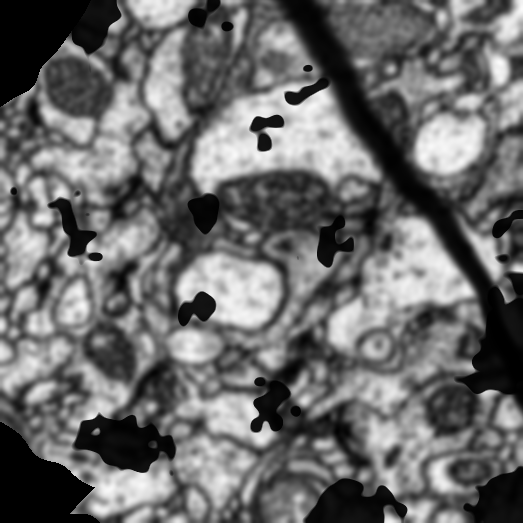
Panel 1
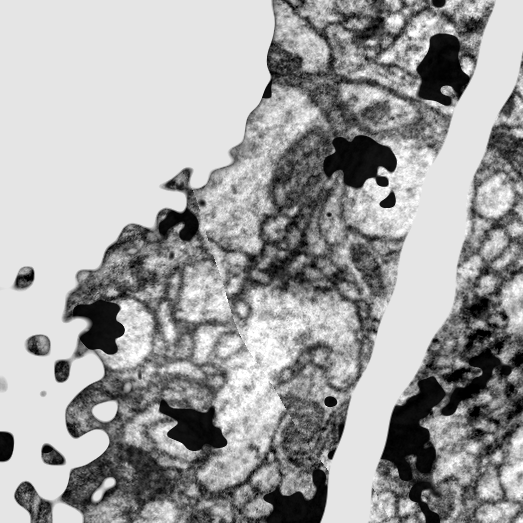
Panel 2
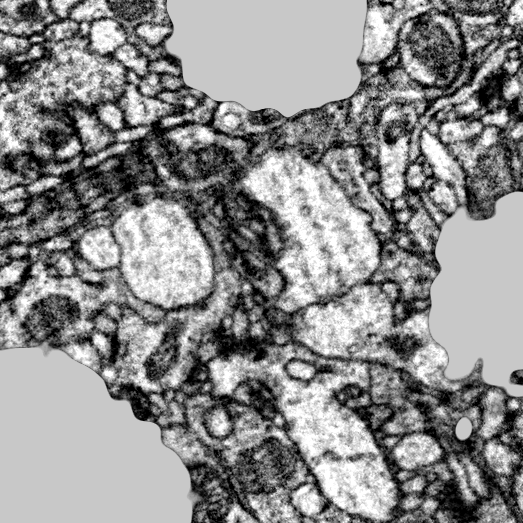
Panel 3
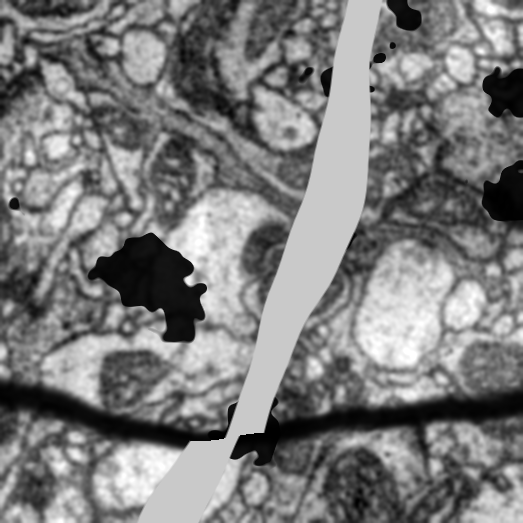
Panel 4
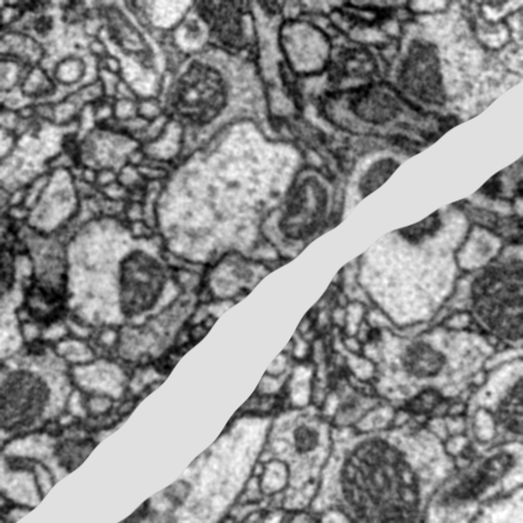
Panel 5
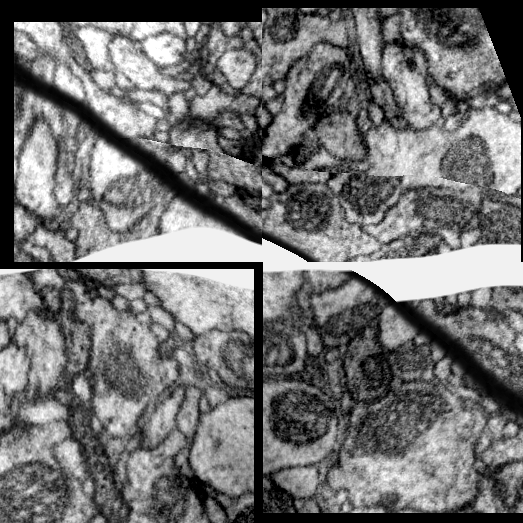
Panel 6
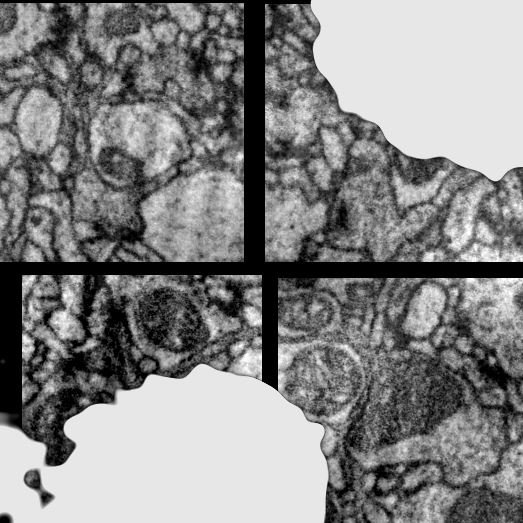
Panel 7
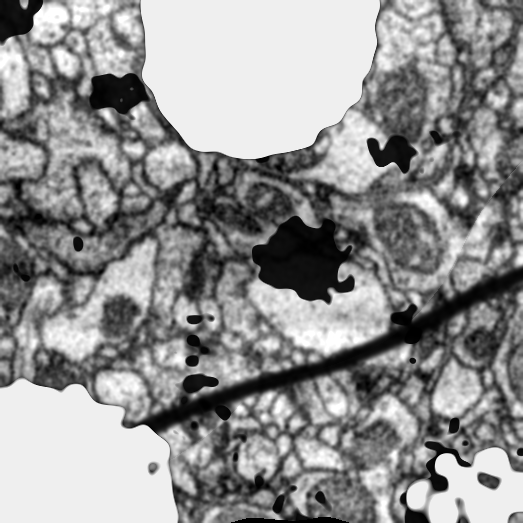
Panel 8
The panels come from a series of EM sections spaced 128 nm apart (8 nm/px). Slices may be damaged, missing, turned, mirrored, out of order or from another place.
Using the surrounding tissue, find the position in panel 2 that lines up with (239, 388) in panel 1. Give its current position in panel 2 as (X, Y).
(488, 268)

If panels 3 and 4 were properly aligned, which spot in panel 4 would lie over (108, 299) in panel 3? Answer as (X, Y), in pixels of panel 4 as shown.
(453, 355)

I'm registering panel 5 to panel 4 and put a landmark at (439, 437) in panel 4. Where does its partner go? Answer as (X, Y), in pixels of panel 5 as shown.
(458, 433)

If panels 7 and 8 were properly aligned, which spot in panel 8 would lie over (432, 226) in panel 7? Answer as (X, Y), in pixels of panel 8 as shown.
(117, 243)

